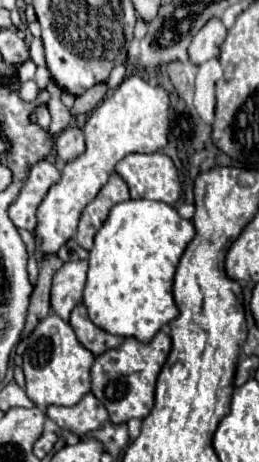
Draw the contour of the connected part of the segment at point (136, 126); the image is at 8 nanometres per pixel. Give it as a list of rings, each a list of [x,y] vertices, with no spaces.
[[[132,74],[124,78],[124,82],[88,114],[88,120],[82,128],[86,140],[84,154],[60,168],[60,182],[48,190],[38,208],[38,226],[34,232],[42,240],[40,248],[44,254],[56,254],[60,246],[76,234],[84,206],[96,198],[100,188],[108,182],[108,176],[114,172],[114,166],[124,156],[134,152],[150,154],[166,146],[168,108],[170,98],[162,86],[152,86],[142,76]]]

